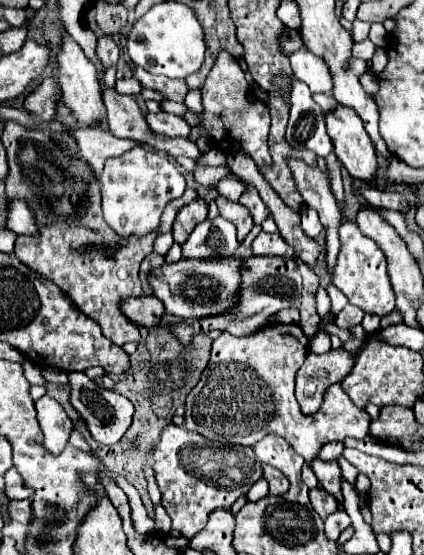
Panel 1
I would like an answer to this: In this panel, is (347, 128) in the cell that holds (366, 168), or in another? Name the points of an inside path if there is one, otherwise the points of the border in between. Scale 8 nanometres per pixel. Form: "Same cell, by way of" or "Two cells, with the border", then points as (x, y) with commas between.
Same cell, by way of (362, 155)

